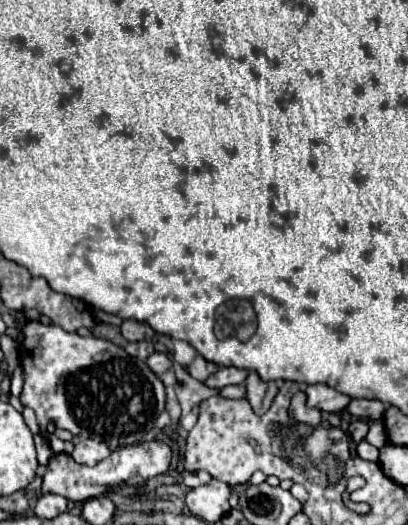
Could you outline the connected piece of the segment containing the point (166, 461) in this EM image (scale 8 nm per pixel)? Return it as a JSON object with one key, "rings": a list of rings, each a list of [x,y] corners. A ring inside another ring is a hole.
{"rings":[[[144,441],[138,445],[118,447],[108,459],[100,461],[94,467],[76,463],[68,453],[56,453],[52,455],[48,463],[48,471],[42,479],[40,493],[56,493],[70,501],[84,503],[90,497],[98,497],[100,493],[106,493],[112,487],[118,485],[138,485],[150,477],[156,477],[164,471],[168,471],[172,459],[172,449],[162,441]]]}

